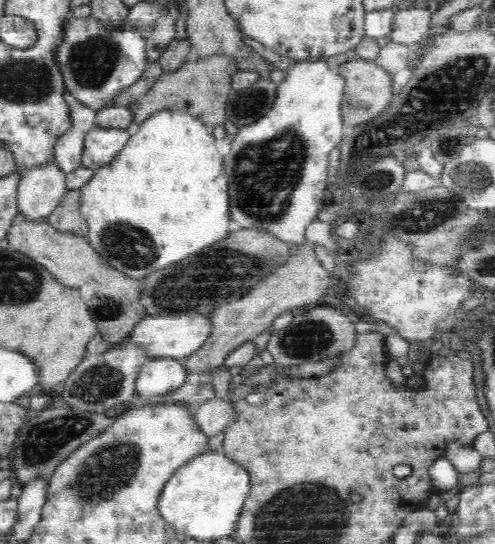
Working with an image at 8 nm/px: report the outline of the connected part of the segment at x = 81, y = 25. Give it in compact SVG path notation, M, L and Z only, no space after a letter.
M91 16L75 18L64 29L64 42L55 50L64 84L76 100L95 111L113 106L114 100L124 89L135 84L146 70L147 36L132 29L128 22L123 29L108 29L104 23Z

